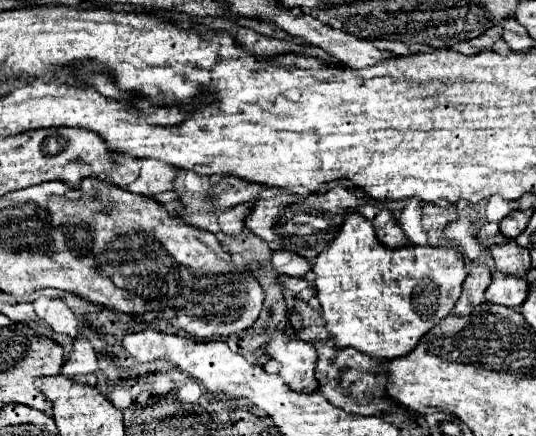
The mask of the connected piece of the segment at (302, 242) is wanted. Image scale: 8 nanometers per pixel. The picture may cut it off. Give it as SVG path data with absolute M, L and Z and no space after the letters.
M331 188L331 190L323 190L323 192L315 192L315 194L307 194L307 196L299 196L299 194L277 194L275 198L257 198L249 210L249 214L245 216L245 226L247 230L251 230L253 234L257 234L259 238L273 242L279 240L281 246L289 252L295 252L303 258L315 258L317 254L321 254L327 244L333 240L337 228L343 222L343 216L347 210L355 210L361 212L367 220L373 222L377 238L381 242L385 242L385 246L401 246L401 244L409 244L407 236L403 234L403 230L395 224L395 218L391 214L391 210L375 206L373 202L367 202L363 198L357 198L355 192L347 190L347 188Z

